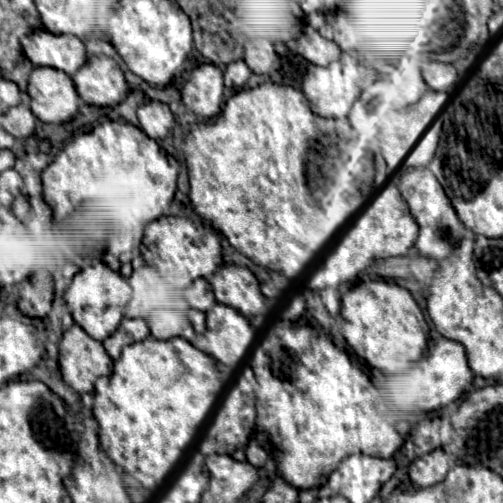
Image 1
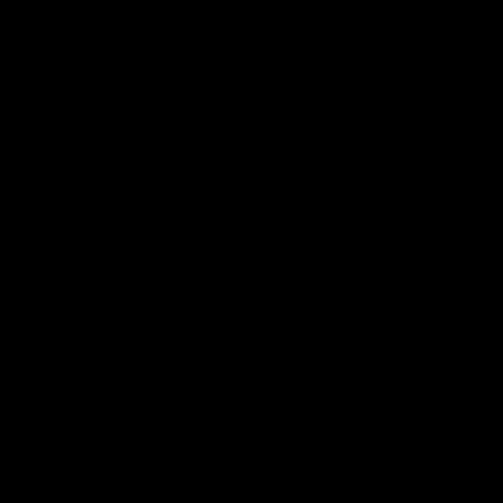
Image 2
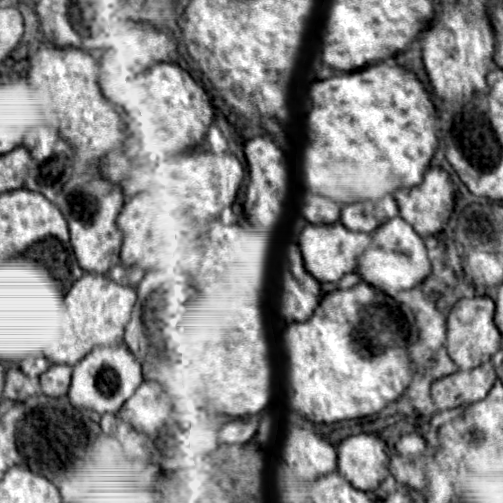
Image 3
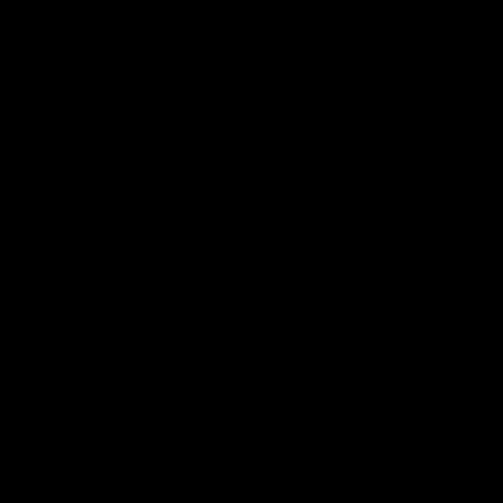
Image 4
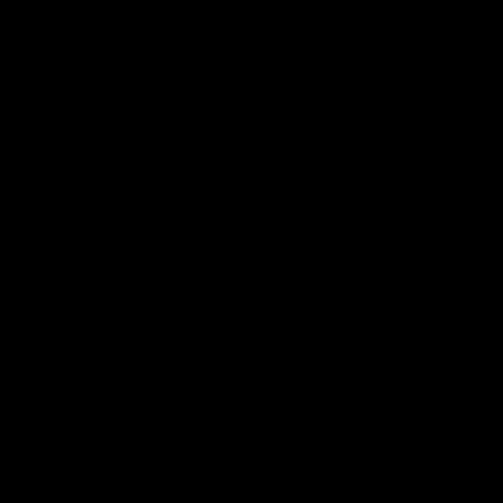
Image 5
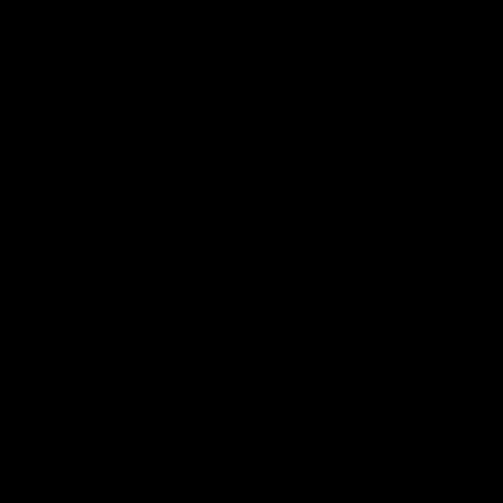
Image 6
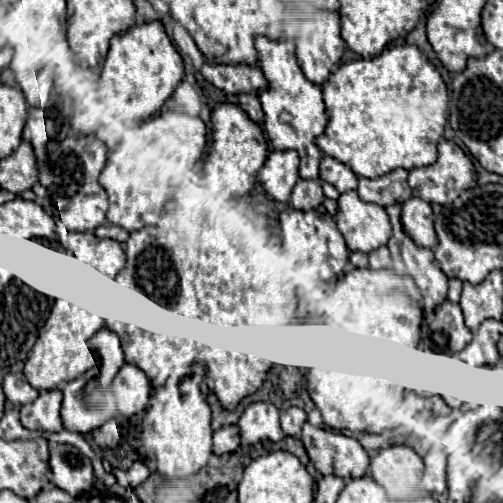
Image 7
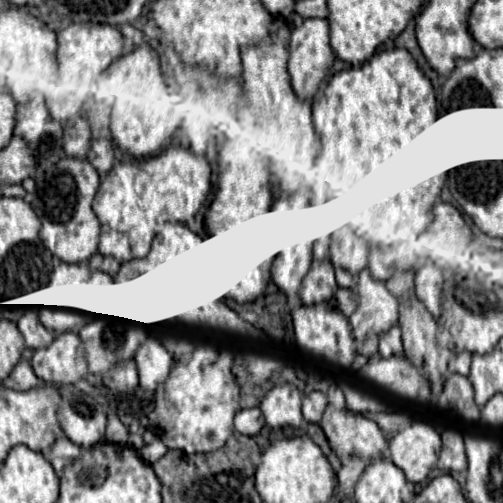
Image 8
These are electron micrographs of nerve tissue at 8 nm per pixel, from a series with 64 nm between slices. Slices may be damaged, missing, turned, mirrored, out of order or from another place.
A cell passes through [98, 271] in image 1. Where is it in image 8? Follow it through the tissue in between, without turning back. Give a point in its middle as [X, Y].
[428, 281]

